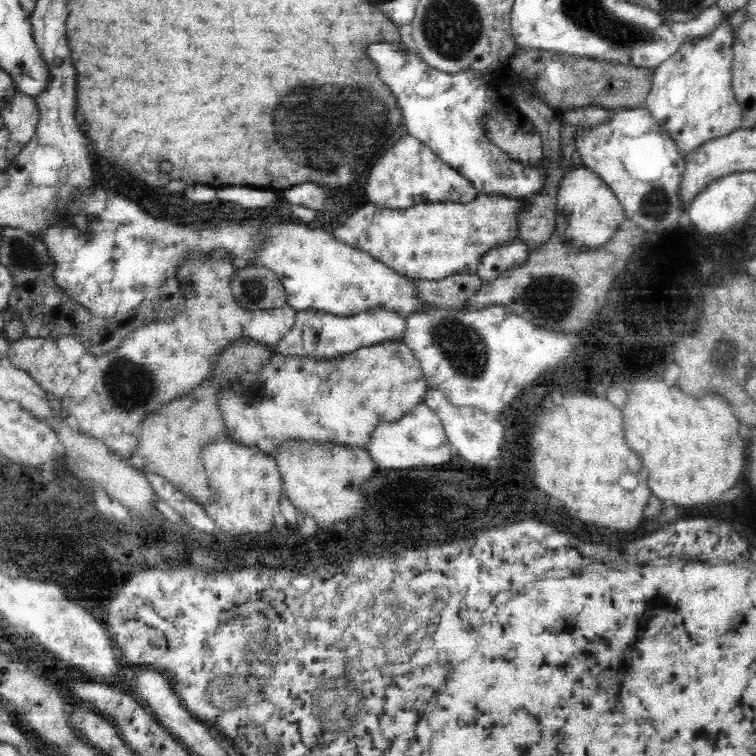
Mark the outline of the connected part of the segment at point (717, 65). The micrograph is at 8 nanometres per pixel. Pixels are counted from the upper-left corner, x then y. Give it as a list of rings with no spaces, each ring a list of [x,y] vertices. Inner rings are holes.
[[[722,13],[720,24],[717,24],[716,28],[708,32],[706,36],[692,36],[691,39],[684,40],[680,48],[677,48],[677,51],[668,57],[668,60],[652,70],[652,86],[647,94],[644,106],[652,112],[656,123],[662,125],[671,134],[684,158],[701,144],[718,137],[727,136],[735,132],[736,129],[743,127],[742,110],[740,110],[740,105],[736,101],[731,83],[732,46],[736,34],[732,33],[733,28],[731,28],[731,22],[728,21],[730,13]]]

